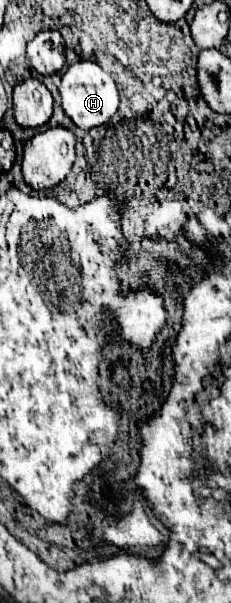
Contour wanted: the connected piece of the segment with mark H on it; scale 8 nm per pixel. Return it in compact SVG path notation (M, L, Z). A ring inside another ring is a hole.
M79 61L79 63L71 65L61 77L59 93L61 93L61 107L63 107L65 115L83 131L109 123L119 107L119 95L117 95L117 85L115 85L113 77L109 73L105 73L93 61Z

